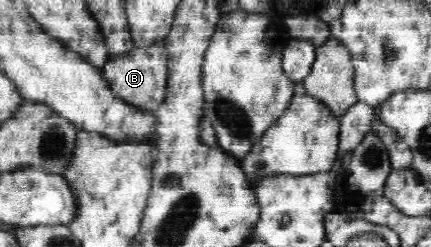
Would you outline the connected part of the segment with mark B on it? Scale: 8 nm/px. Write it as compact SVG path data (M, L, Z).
M162 44L135 46L127 53L109 56L99 69L110 92L116 98L140 111L155 109L166 91L166 55Z

